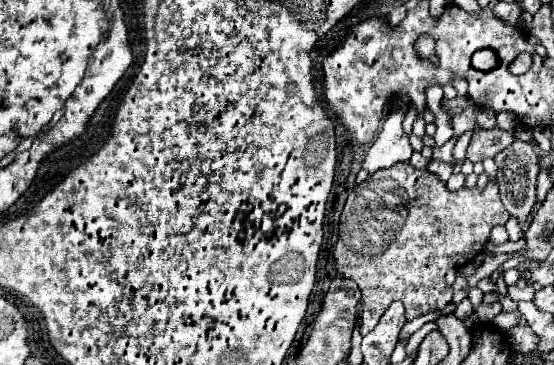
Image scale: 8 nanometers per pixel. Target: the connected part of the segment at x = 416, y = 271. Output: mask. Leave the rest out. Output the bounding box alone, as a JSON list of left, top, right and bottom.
[333,161,509,335]

